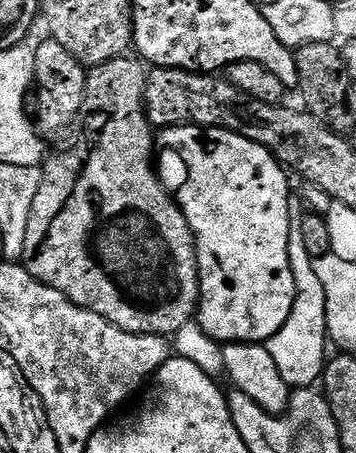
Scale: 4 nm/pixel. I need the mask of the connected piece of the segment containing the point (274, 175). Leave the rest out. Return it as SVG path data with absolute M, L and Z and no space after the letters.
M182 124L180 128L165 128L158 133L157 144L160 149L172 148L179 152L183 159L183 164L187 167L187 177L183 180L183 185L177 191L179 208L185 214L189 226L195 235L195 249L199 251L199 306L197 309L197 321L203 328L205 335L220 345L225 344L263 344L273 338L275 334L286 324L286 320L293 310L295 302L295 286L293 270L290 269L289 258L289 234L290 216L289 200L293 195L293 189L287 185L288 173L284 165L275 158L275 153L269 151L265 146L253 142L236 132L230 132L228 128L201 128L194 124Z

